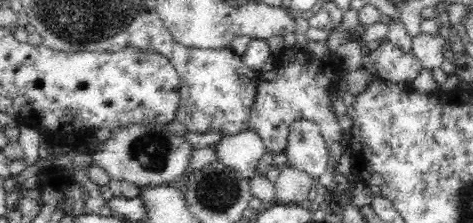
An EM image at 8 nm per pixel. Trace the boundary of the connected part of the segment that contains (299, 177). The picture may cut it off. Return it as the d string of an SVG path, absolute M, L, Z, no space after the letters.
M286 165L275 181L275 199L281 205L306 204L312 185L312 176Z

